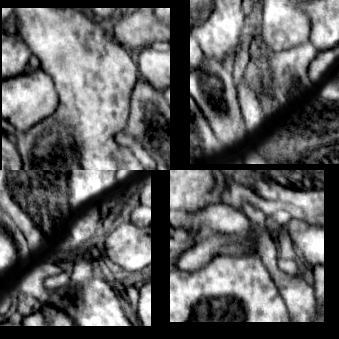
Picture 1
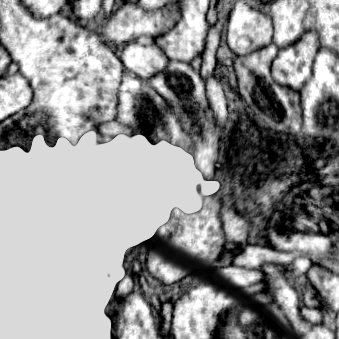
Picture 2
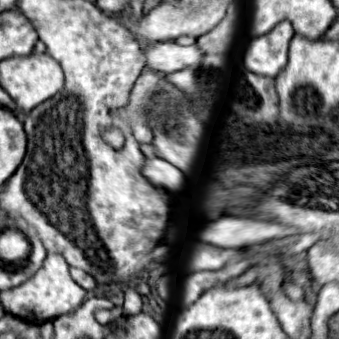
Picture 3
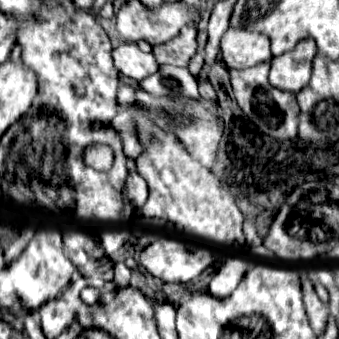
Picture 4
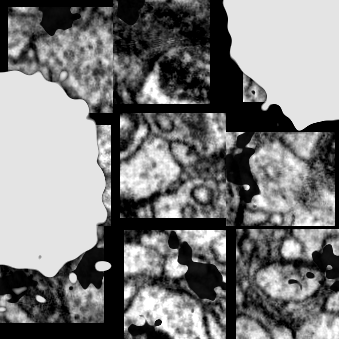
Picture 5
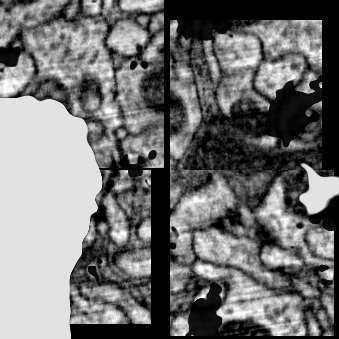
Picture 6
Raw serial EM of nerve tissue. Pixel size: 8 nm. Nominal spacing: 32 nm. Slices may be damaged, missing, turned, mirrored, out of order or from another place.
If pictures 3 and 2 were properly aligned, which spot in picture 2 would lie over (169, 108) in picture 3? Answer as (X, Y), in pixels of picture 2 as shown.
(158, 116)

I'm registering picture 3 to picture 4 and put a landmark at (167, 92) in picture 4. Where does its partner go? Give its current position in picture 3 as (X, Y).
(199, 80)

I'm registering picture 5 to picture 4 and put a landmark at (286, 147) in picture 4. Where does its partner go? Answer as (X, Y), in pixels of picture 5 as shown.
(158, 9)

